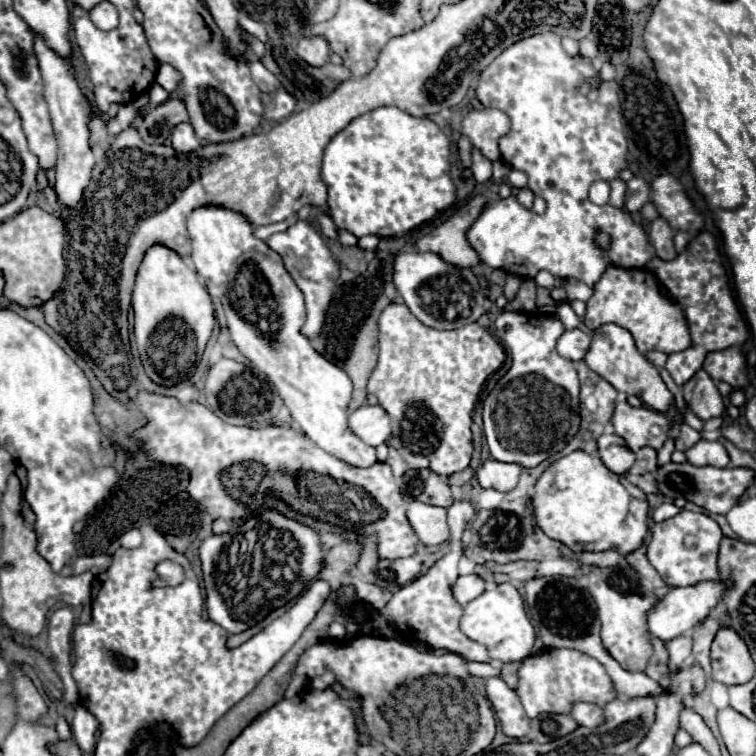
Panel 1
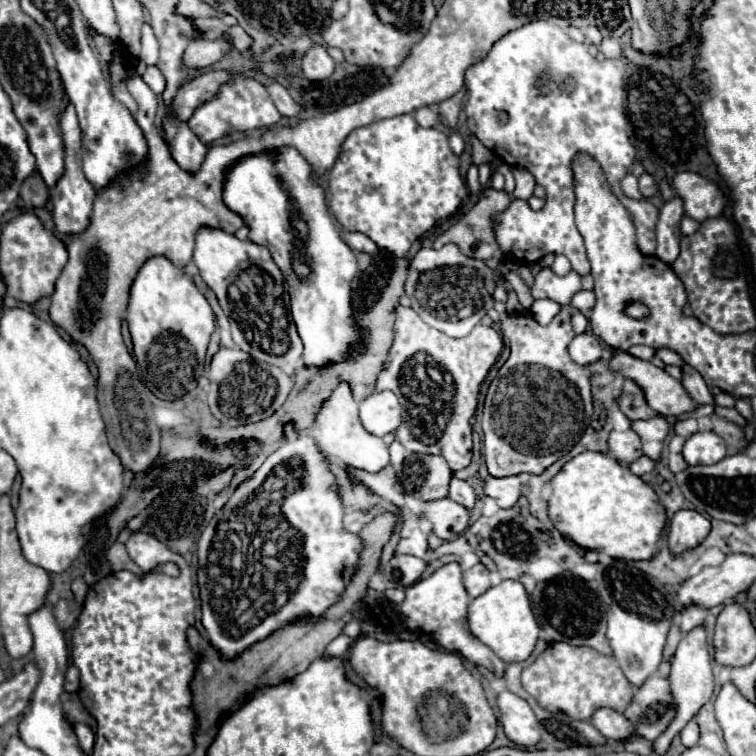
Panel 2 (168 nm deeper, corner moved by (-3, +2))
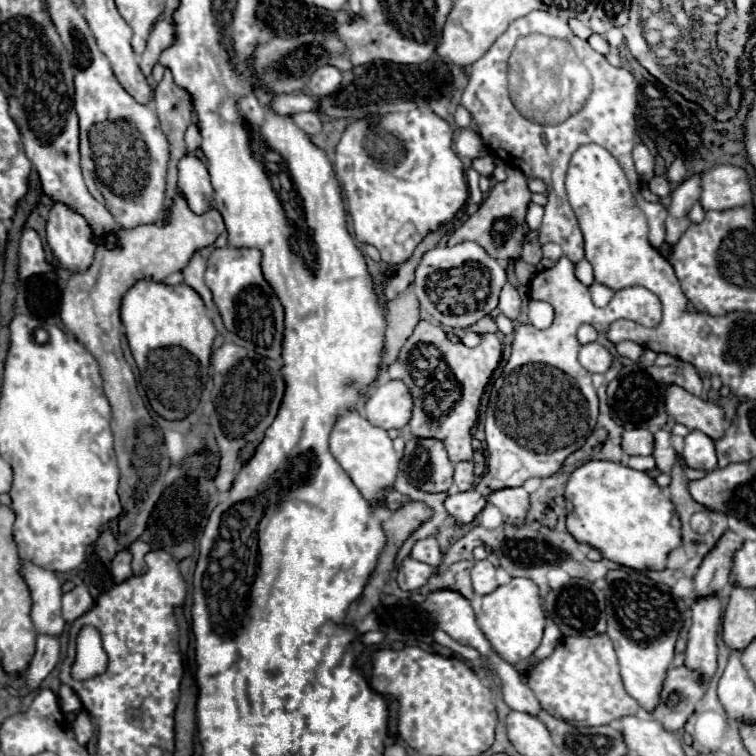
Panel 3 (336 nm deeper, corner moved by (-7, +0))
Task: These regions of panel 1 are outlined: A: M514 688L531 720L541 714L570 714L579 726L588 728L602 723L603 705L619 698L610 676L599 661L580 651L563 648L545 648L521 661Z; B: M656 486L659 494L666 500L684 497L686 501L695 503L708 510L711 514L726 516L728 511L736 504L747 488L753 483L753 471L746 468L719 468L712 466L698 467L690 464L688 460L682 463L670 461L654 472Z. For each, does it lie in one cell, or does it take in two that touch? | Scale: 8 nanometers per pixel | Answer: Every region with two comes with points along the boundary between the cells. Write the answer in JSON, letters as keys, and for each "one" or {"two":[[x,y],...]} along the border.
{"A":{"two":[[601,707],[593,702],[582,700],[574,702],[569,713]]},"B":"one"}

